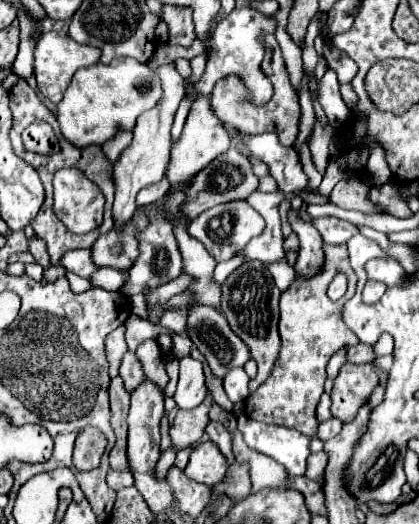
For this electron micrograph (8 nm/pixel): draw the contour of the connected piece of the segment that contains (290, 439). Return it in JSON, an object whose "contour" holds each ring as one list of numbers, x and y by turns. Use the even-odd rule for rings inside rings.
{"contour":[[238,415,238,429,244,435,244,441,246,441,246,445,250,449,272,457,274,461,284,465,290,475,296,477,296,475,304,475,306,473,306,459,310,455,310,439,306,435,302,435,298,431,292,431,288,427,258,423,258,421,252,421,250,417,244,417,244,415]]}

